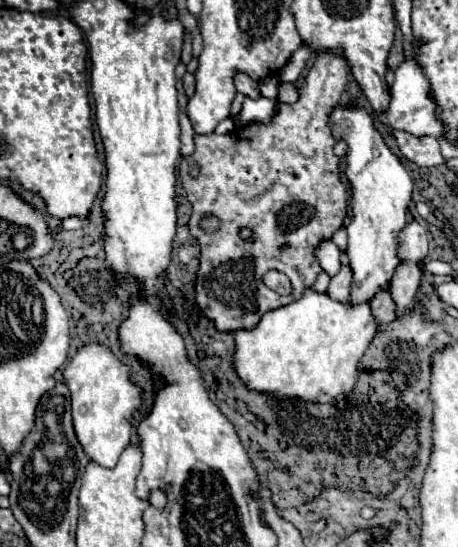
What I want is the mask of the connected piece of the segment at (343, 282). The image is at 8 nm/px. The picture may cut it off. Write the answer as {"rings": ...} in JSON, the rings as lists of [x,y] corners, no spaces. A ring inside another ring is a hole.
{"rings":[[[342,265],[340,273],[334,275],[328,285],[330,297],[336,301],[346,301],[350,295],[350,283],[352,283],[352,269],[350,269],[350,265]]]}

